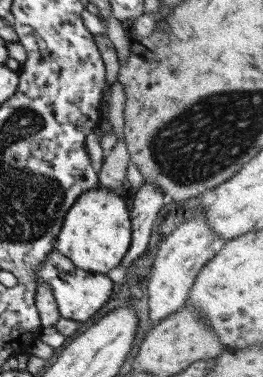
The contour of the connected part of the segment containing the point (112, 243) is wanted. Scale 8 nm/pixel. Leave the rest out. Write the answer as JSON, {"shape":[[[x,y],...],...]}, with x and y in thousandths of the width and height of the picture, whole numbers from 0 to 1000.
{"shape":[[[388,496],[316,509],[251,560],[236,599],[209,631],[205,660],[289,711],[395,727],[441,708],[487,663],[498,639],[490,552],[449,507]]]}

